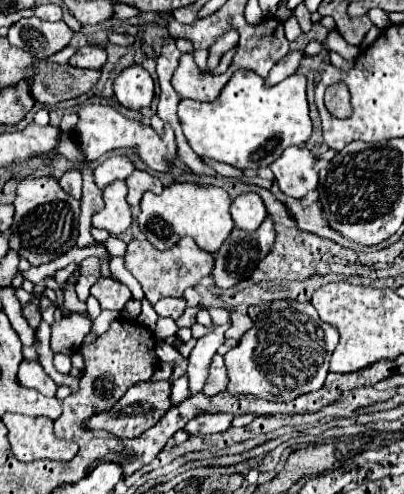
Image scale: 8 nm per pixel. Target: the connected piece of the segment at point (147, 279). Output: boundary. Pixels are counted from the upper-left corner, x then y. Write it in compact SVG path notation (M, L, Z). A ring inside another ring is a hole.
M183 237L179 243L167 251L155 249L147 239L133 239L127 245L125 267L133 273L133 277L141 283L145 297L155 305L163 297L181 297L187 287L197 285L209 271L213 271L213 253L203 251L195 245L193 239Z

